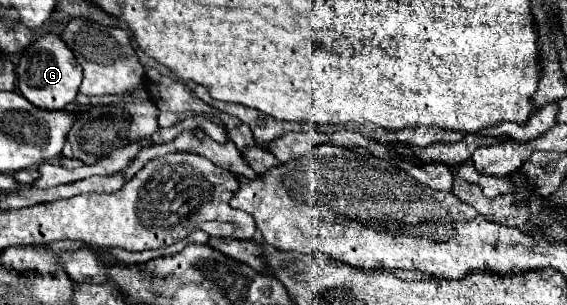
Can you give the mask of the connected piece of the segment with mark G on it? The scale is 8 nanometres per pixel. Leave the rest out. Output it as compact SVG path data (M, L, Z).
M45 35L35 39L21 53L21 59L17 65L17 89L35 107L61 111L75 101L81 85L81 75L83 75L83 69L73 57L71 49L67 49L67 45L57 35Z

